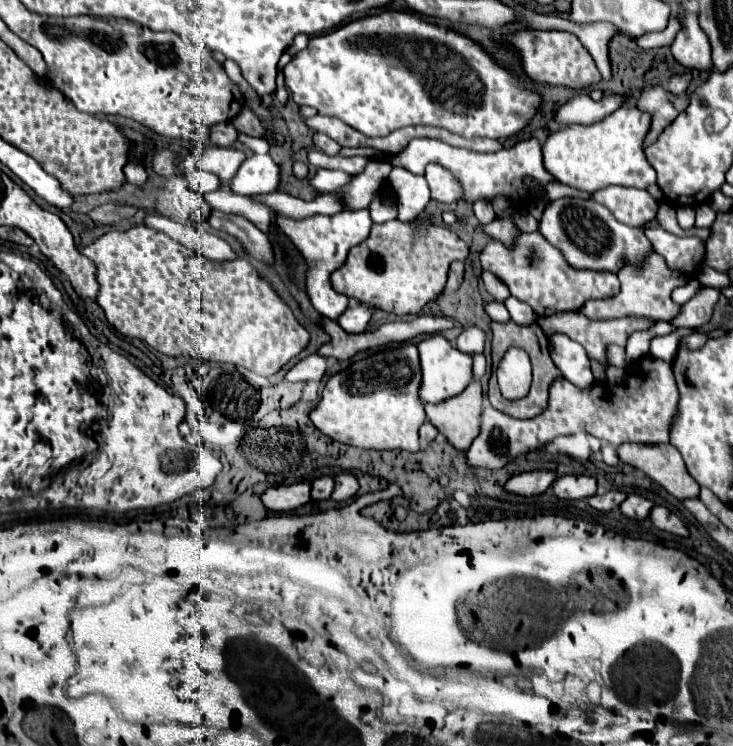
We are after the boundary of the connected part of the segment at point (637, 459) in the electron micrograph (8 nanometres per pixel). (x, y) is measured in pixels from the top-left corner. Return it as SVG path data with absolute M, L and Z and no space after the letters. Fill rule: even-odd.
M623 444L617 448L617 454L621 462L641 470L677 500L699 496L699 484L689 476L683 458L671 444Z

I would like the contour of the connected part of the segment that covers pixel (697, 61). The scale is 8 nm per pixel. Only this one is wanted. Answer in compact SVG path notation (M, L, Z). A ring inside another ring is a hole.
M681 12L683 28L677 34L675 42L671 44L671 52L679 64L683 64L687 70L697 72L711 72L713 60L711 60L711 46L707 36L701 32L701 26L697 22L695 12Z

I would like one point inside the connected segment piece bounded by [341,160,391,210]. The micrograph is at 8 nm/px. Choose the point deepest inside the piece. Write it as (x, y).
(363, 188)

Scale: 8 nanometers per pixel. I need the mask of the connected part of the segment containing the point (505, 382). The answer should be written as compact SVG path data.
M509 348L499 362L497 380L506 399L520 399L528 394L532 382L532 367L523 348Z

